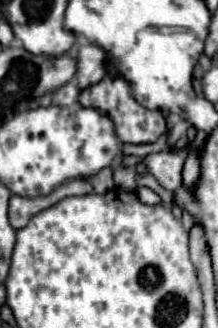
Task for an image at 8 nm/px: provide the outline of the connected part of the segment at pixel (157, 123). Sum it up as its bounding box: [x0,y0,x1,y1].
[79,76,167,144]

